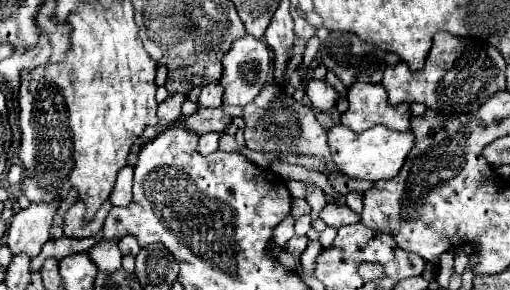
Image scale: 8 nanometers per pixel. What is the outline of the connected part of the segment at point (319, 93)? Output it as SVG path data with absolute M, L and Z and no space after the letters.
M310 79L308 85L306 85L306 95L310 97L312 105L316 109L320 109L320 111L332 109L336 105L336 101L338 101L336 89L332 85L328 85L326 81L322 81L322 79L318 79L318 81Z

